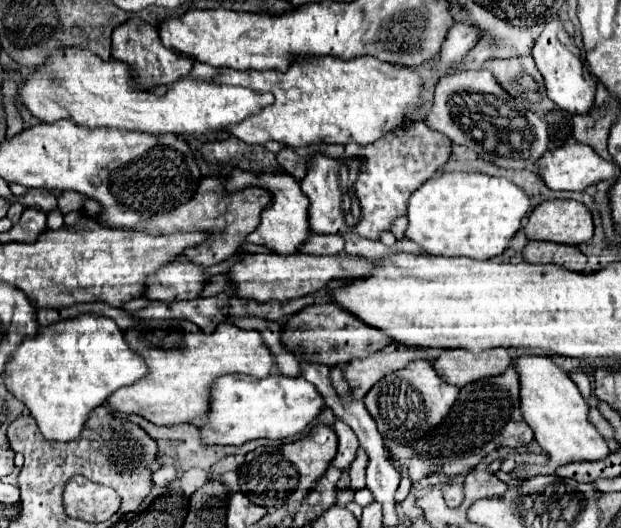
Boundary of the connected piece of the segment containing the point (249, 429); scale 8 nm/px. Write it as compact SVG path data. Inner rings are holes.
M280 373L266 379L226 375L212 385L210 413L208 423L202 427L202 441L208 445L242 445L252 439L286 439L302 433L324 407L320 391L304 377L286 377Z

